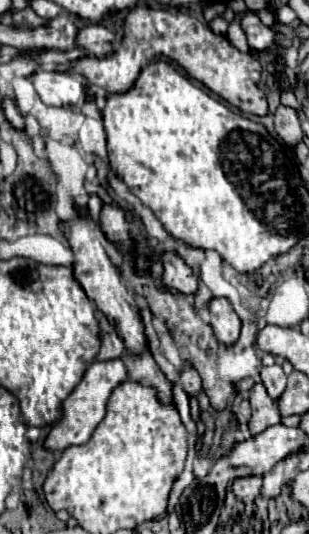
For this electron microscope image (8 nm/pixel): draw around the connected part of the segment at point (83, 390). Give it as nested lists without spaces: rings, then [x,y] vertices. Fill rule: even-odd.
[[[120,358],[116,360],[108,360],[108,362],[92,362],[90,368],[86,370],[82,382],[72,390],[72,394],[66,398],[66,402],[62,402],[62,418],[54,424],[54,428],[50,430],[44,448],[52,450],[52,452],[62,452],[68,446],[78,446],[78,444],[86,444],[94,432],[94,428],[98,426],[98,422],[104,418],[106,414],[106,402],[110,392],[128,378],[124,362]]]

